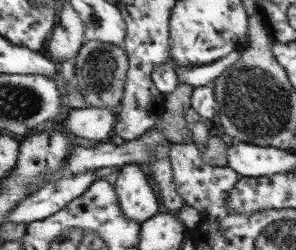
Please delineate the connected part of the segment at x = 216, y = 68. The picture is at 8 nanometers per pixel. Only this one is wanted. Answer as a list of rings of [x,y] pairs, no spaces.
[[[235,51],[229,57],[203,66],[178,66],[178,64],[173,64],[174,70],[178,73],[179,81],[195,88],[213,85],[229,68],[232,68],[242,59],[242,51]]]

